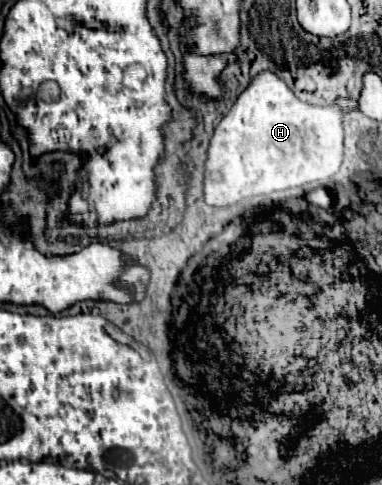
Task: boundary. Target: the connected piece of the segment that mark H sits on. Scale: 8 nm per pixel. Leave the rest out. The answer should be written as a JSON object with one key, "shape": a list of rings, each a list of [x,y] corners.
{"shape":[[[271,70],[259,72],[219,122],[209,142],[203,178],[205,204],[223,208],[249,196],[331,178],[343,164],[341,112],[347,108],[357,108],[357,102],[337,100],[333,106],[305,104],[281,76]]]}

